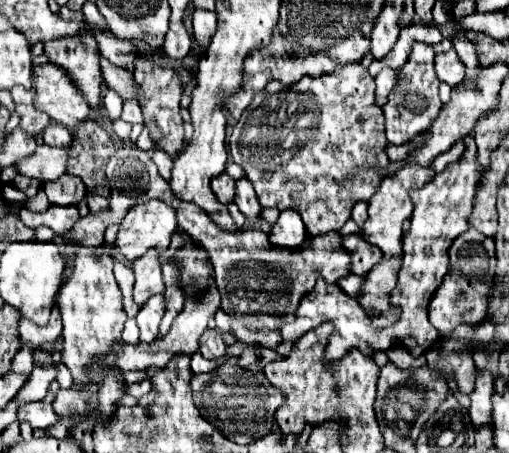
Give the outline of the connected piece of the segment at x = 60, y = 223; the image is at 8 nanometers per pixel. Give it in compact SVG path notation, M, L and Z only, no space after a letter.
M22 206L18 214L26 226L38 228L40 224L44 224L44 226L50 226L58 236L68 232L70 226L80 220L78 206L52 206L44 212L32 212Z

